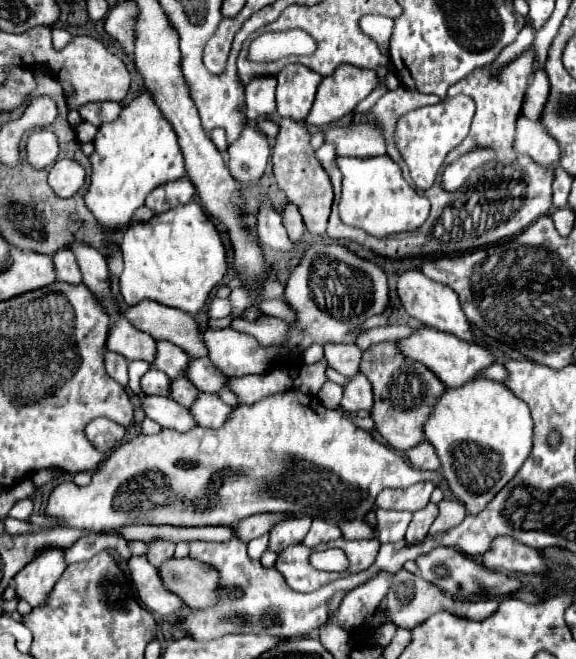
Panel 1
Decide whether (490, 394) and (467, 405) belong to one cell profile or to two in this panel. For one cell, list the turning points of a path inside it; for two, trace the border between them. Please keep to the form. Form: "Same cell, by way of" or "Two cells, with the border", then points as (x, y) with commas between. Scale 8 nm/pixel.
Same cell, by way of (470, 400)

